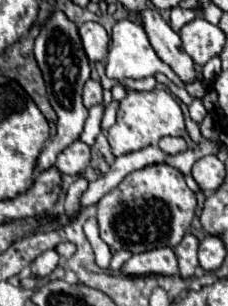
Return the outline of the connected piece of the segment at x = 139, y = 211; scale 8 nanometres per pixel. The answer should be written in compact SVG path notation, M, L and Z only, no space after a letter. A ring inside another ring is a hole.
M161 163L133 171L115 189L111 189L105 197L101 197L101 201L97 203L97 223L99 223L101 239L109 245L111 251L125 249L131 253L143 253L157 247L179 245L179 241L191 227L191 221L195 217L195 207L197 207L195 193L187 187L183 173L167 163Z

